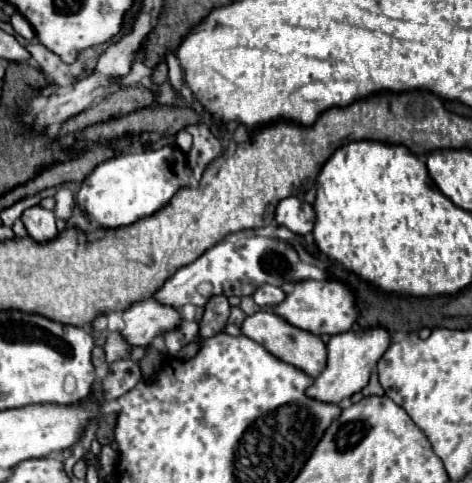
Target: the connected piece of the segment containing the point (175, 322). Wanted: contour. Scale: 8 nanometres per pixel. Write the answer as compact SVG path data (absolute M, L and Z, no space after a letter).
M145 299L123 311L123 321L125 329L121 335L127 339L127 343L149 347L155 337L177 329L183 317L175 307L163 305L157 299Z

